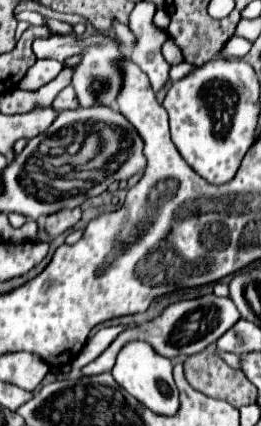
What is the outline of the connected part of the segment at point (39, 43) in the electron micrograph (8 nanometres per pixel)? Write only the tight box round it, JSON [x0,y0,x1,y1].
[33,34,75,62]

